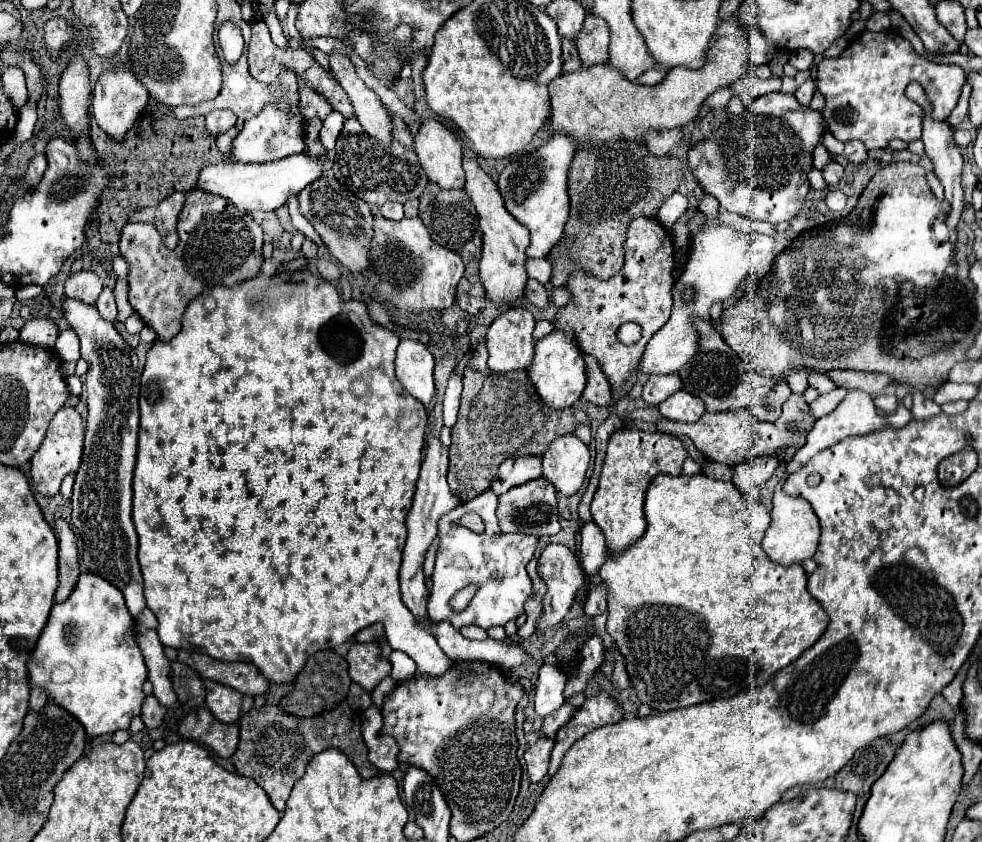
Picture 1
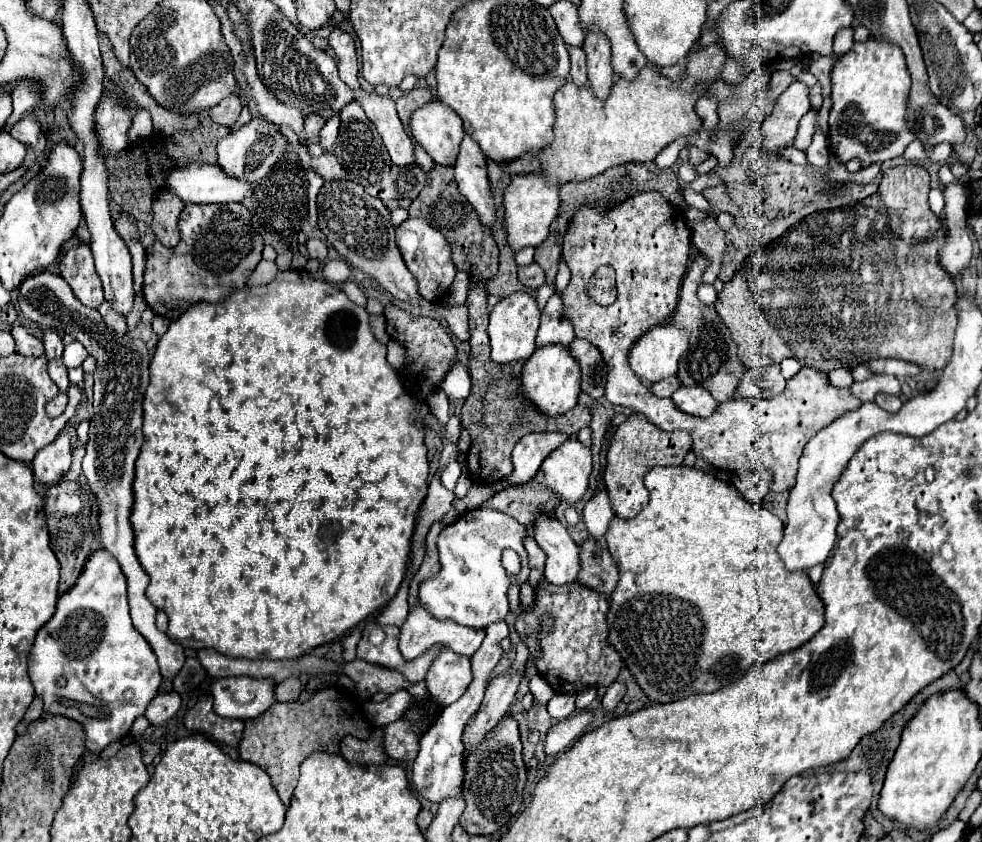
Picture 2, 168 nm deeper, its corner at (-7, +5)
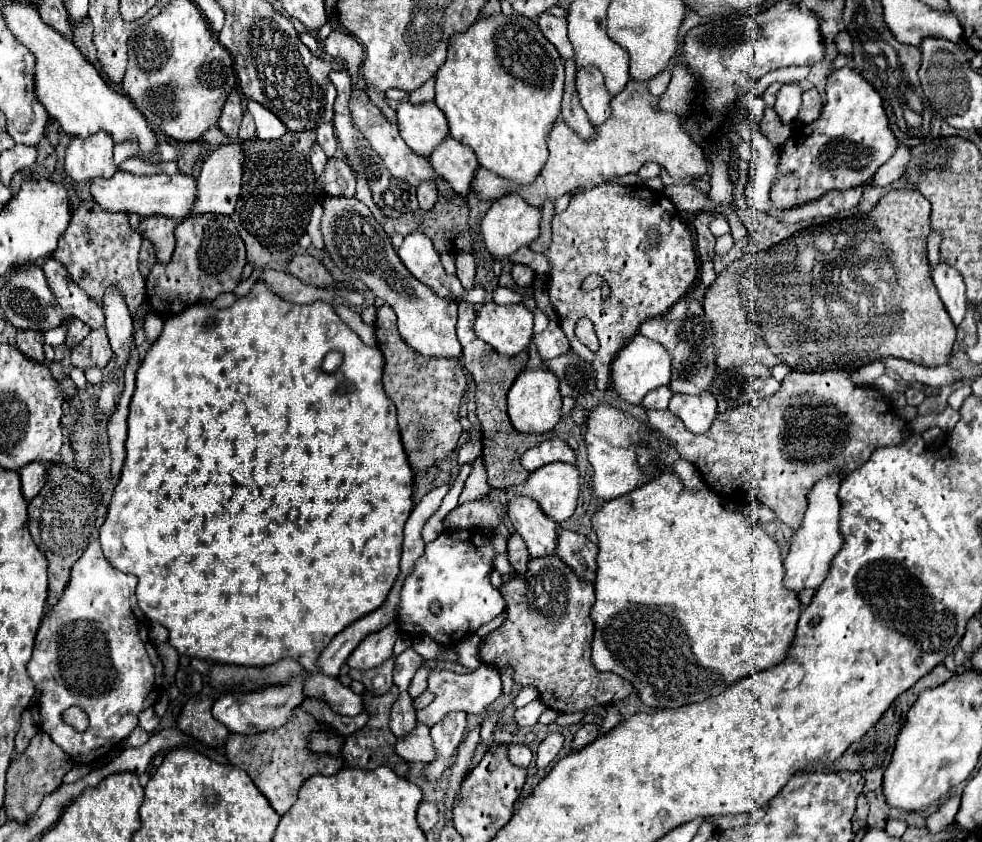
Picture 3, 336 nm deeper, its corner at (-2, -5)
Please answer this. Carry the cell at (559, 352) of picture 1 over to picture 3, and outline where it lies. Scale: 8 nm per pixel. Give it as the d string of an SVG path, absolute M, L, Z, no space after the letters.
M524 369L508 391L508 415L518 433L548 433L560 421L562 395L558 391L558 377L548 369Z

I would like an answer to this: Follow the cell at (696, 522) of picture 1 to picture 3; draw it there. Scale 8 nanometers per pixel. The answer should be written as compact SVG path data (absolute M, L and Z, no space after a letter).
M664 471L652 481L634 489L632 493L602 503L600 509L592 515L592 529L598 537L598 557L596 557L598 573L594 581L596 601L590 609L590 617L596 627L594 641L592 641L592 659L594 665L600 667L600 671L612 671L628 679L638 691L642 703L656 709L670 709L670 707L682 707L688 703L704 701L708 697L720 695L726 687L730 687L738 679L770 669L778 665L780 659L784 659L796 635L796 623L800 619L800 601L798 601L798 593L786 589L782 583L784 565L782 565L780 545L740 513L730 513L722 509L718 495L714 495L714 491L710 489L686 491L676 473Z

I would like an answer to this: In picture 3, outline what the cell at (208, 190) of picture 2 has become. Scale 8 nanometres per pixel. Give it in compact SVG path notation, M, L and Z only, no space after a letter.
M116 171L110 179L92 179L90 191L94 201L104 211L110 213L136 213L138 217L150 215L166 215L170 219L182 221L186 211L190 211L190 203L194 201L196 179L190 175L132 175L126 171Z

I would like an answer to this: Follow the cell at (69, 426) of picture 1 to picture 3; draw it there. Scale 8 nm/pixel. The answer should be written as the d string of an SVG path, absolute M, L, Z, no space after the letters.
M30 463L26 467L22 467L20 471L20 483L22 483L22 495L26 501L34 499L34 495L38 495L38 491L42 489L44 481L46 481L46 465L42 463Z

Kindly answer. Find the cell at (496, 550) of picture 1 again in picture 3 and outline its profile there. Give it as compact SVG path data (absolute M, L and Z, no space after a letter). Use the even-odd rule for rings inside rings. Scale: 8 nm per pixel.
M444 531L440 533L432 543L426 545L424 555L416 561L412 573L404 579L402 583L402 593L400 593L400 607L398 607L398 627L406 637L420 637L428 635L436 643L444 647L454 647L460 643L464 637L472 635L480 625L490 623L496 615L504 611L504 599L496 587L490 583L490 573L494 569L492 561L496 553L506 553L506 537L494 535L492 541L480 531ZM438 601L442 605L438 615L430 613L430 603Z

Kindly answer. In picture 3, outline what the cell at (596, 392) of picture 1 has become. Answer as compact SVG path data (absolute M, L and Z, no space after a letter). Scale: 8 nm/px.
M568 351L564 355L558 355L554 359L548 359L546 369L552 371L560 381L560 393L562 397L580 397L596 389L594 383L594 371L590 363L580 359L574 351Z

